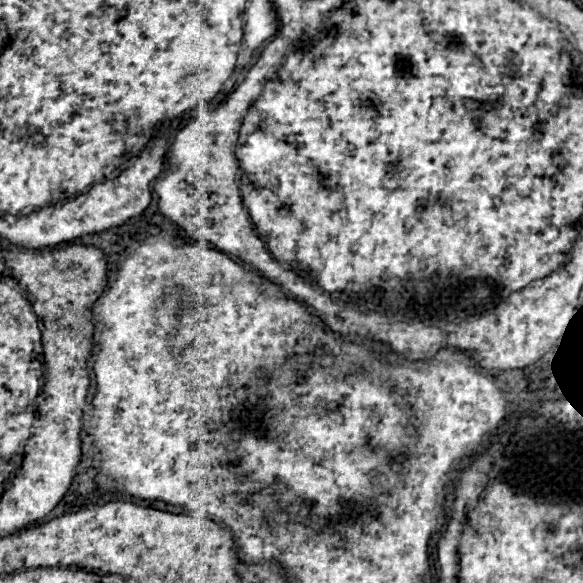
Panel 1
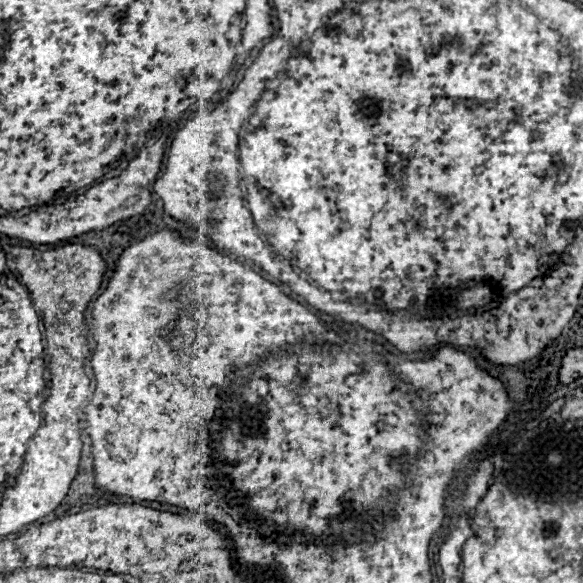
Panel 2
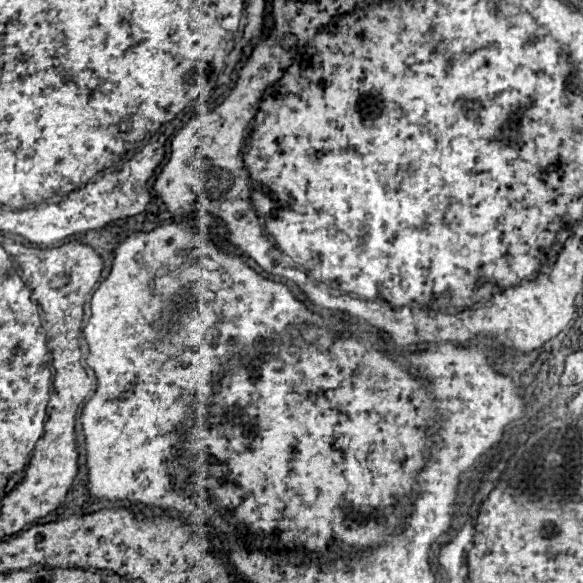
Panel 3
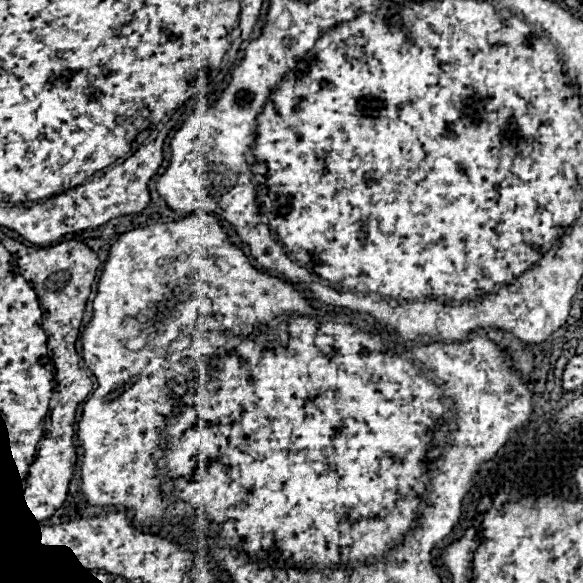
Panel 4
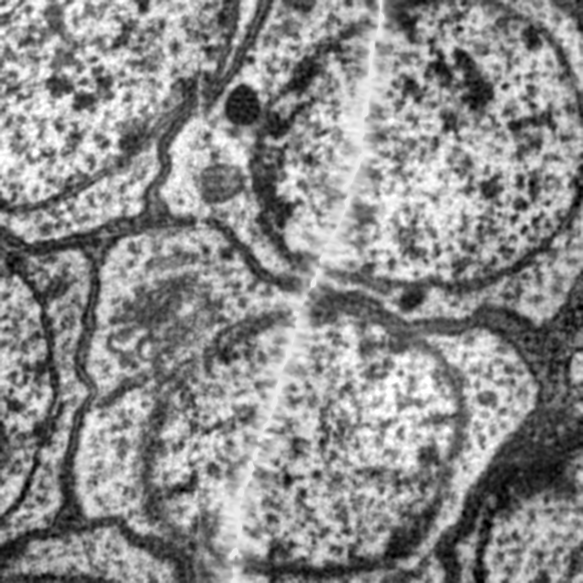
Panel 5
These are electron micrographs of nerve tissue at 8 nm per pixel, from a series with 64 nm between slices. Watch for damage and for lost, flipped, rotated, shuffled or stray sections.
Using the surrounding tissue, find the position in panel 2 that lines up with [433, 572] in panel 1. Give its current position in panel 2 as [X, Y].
[433, 572]

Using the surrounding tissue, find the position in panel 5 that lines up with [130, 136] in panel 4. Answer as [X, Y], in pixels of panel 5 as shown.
[128, 143]

